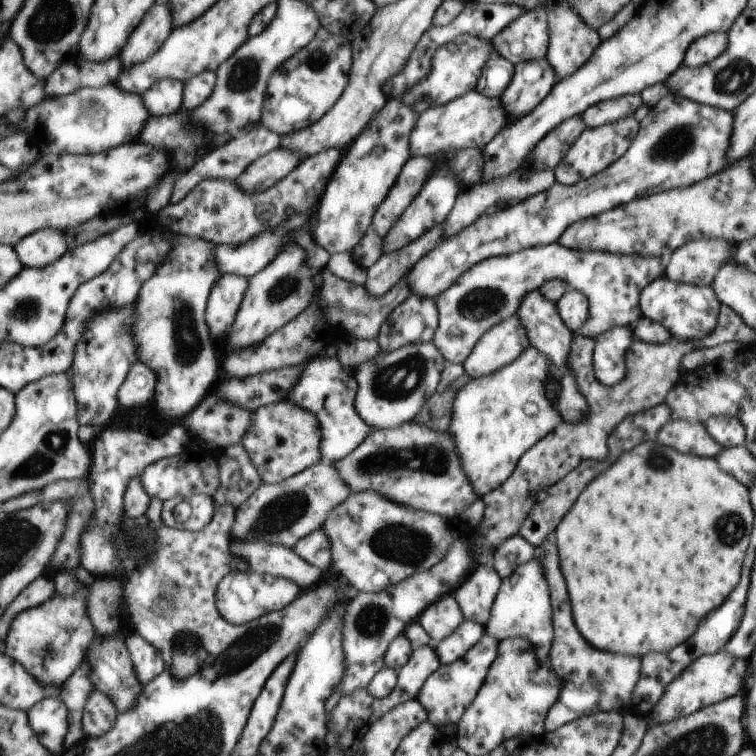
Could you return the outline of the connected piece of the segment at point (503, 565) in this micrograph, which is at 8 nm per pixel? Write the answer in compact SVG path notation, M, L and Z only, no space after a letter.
M517 534L497 546L497 550L494 551L494 556L492 557L492 567L503 580L520 564L533 560L536 555L536 549Z

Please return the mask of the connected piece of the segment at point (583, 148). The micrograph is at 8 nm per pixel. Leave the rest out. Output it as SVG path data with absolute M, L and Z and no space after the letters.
M631 116L583 130L573 141L569 150L565 152L559 164L552 169L556 182L572 185L592 177L594 174L603 172L609 165L623 157L625 152L631 148L637 128L640 128L640 126L637 126L637 122Z

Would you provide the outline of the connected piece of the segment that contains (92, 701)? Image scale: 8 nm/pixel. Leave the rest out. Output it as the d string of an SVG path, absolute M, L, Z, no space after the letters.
M98 689L93 690L93 694L89 694L83 714L85 734L90 738L107 734L115 726L117 714L119 714L118 707L111 696Z

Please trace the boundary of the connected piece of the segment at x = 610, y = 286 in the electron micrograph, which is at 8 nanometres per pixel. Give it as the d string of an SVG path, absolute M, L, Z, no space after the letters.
M559 244L529 248L507 256L489 257L458 277L455 284L434 299L438 324L431 342L440 350L447 364L462 364L484 333L498 322L516 314L525 293L538 289L554 278L564 280L569 289L578 290L587 296L590 308L588 318L574 332L573 337L585 336L595 340L612 328L633 326L641 316L638 303L641 290L661 276L664 276L663 262L657 257L615 256L599 250L573 250L571 254L571 250Z

